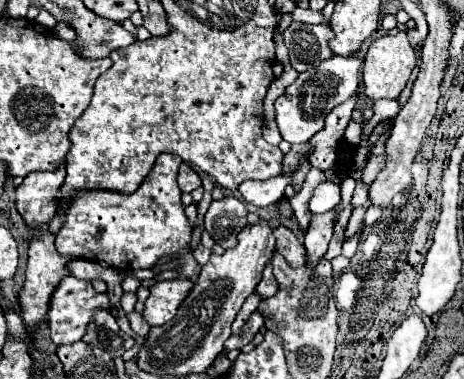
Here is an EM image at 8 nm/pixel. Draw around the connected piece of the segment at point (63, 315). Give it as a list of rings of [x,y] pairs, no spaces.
[[[64,278],[62,284],[58,286],[58,290],[54,292],[54,298],[50,302],[50,310],[48,310],[48,326],[50,326],[50,334],[52,334],[52,342],[56,346],[62,344],[74,344],[78,340],[82,340],[82,336],[86,334],[86,326],[94,320],[94,312],[96,310],[110,310],[110,300],[108,294],[100,294],[94,290],[90,280],[80,280],[80,278]]]

